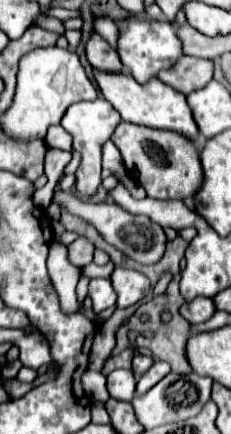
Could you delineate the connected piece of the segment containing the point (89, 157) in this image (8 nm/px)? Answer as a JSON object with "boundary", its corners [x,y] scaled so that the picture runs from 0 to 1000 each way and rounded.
{"boundary":[[[416,226],[398,235],[329,235],[277,263],[268,290],[277,290],[277,300],[294,300],[312,309],[320,346],[346,355],[346,382],[329,392],[329,442],[338,447],[364,447],[381,456],[416,452],[424,429],[442,419],[442,410],[433,410],[433,396],[442,396],[442,332],[485,313],[511,281],[519,281],[519,263],[450,226]]]}

